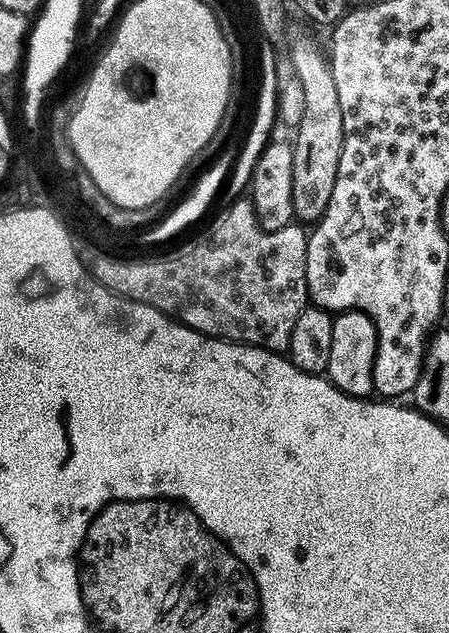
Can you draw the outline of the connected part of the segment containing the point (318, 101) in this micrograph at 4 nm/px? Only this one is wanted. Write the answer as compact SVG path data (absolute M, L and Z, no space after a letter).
M297 38L291 47L293 71L304 90L305 113L293 128L293 203L294 218L300 224L311 225L323 215L336 181L337 165L343 148L343 118L341 101L337 97L330 64L326 56L307 39Z

